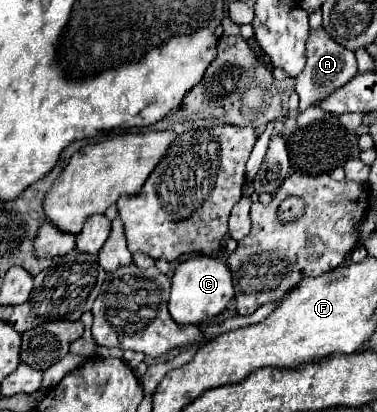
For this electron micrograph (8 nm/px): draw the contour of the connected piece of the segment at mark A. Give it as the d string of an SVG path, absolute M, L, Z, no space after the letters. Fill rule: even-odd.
M322 27L312 31L308 35L306 43L306 67L304 71L296 77L296 93L300 95L300 111L314 107L320 99L330 95L334 89L346 85L354 75L358 73L356 69L356 57L354 51L348 51L346 47L338 45Z

